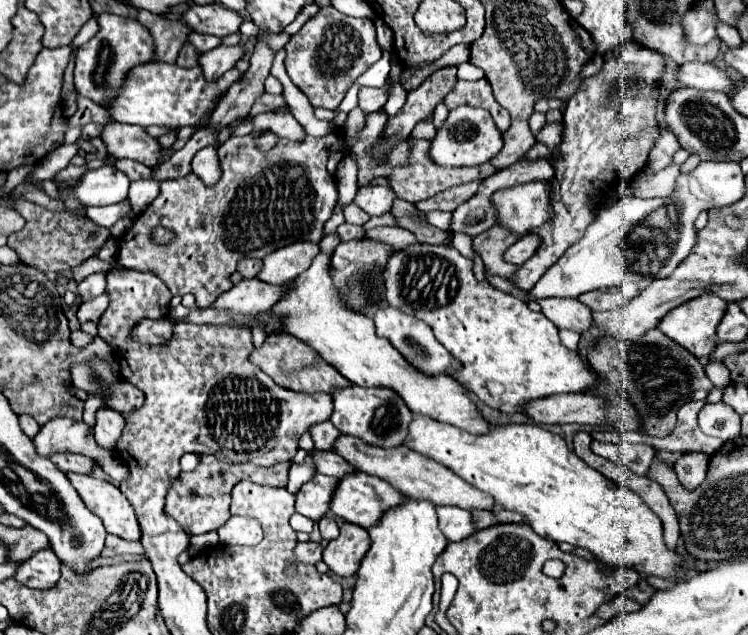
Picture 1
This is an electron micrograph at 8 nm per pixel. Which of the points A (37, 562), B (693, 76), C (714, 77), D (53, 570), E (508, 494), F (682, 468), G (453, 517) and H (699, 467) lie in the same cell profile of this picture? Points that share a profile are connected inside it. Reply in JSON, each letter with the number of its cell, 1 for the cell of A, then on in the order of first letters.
{"A":1,"B":2,"C":2,"D":1,"E":3,"F":4,"G":5,"H":4}

